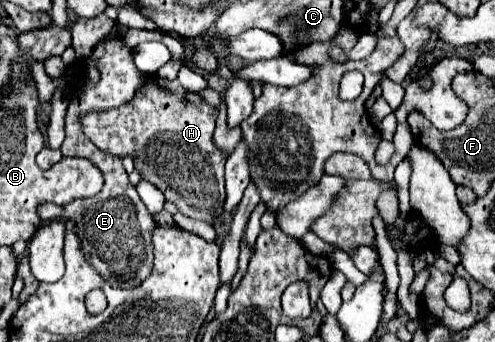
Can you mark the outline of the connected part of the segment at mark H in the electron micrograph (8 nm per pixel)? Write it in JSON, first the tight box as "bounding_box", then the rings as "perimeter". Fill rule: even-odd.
{"bounding_box":[81,76,227,226],"perimeter":[[[151,76],[151,80],[145,78],[137,88],[135,100],[107,112],[91,112],[81,118],[81,124],[97,148],[119,158],[133,156],[141,178],[157,186],[165,194],[165,200],[175,202],[181,214],[217,226],[221,224],[219,218],[225,204],[223,166],[227,154],[213,142],[217,108],[209,106],[201,94],[197,100],[193,98],[195,94],[183,90],[177,80],[169,82],[161,76]],[[171,178],[183,178],[187,196],[171,196]]]}

